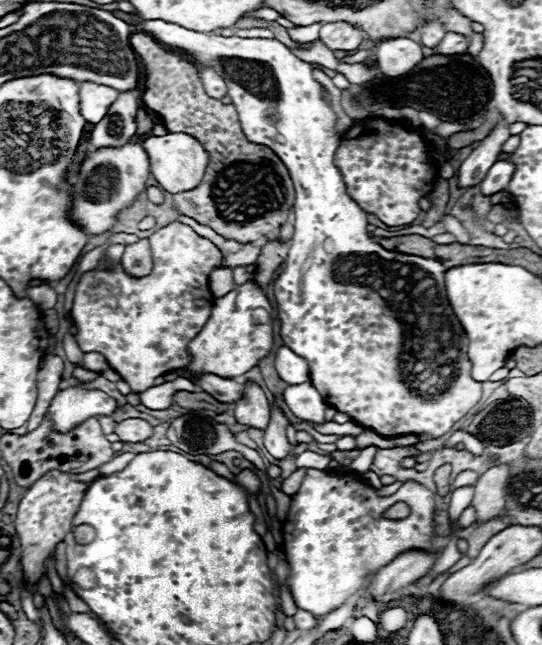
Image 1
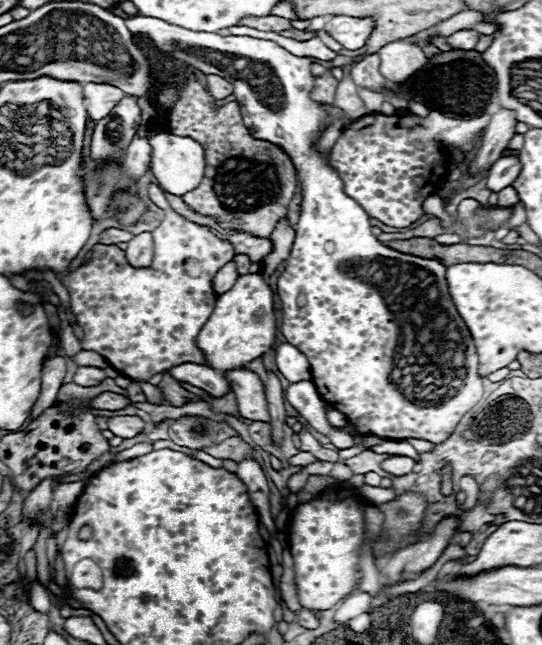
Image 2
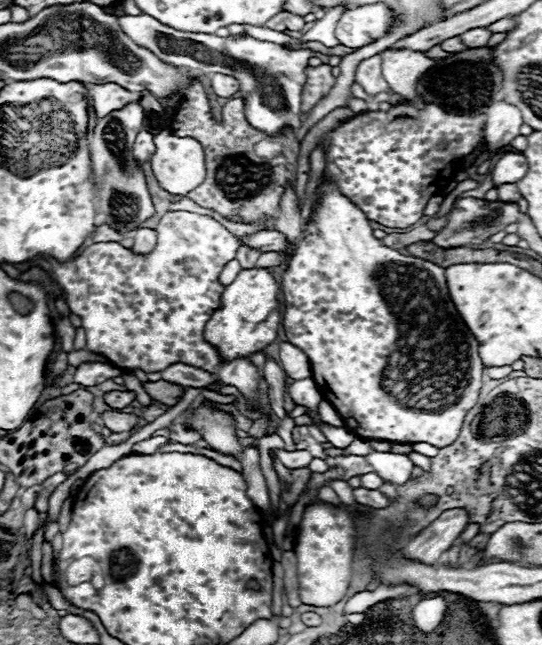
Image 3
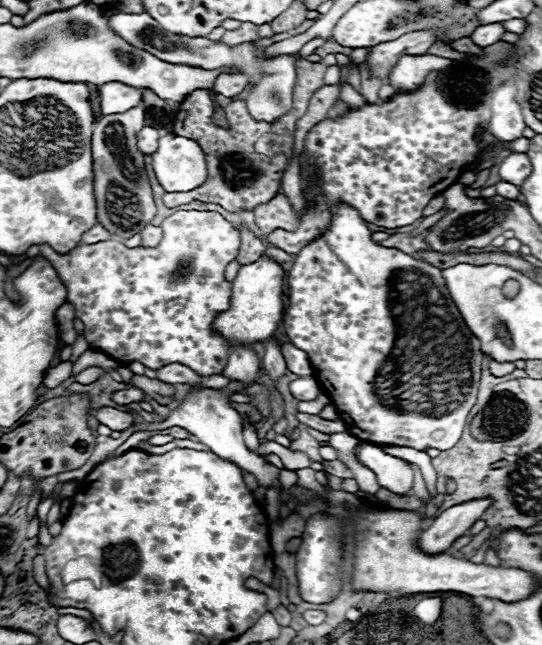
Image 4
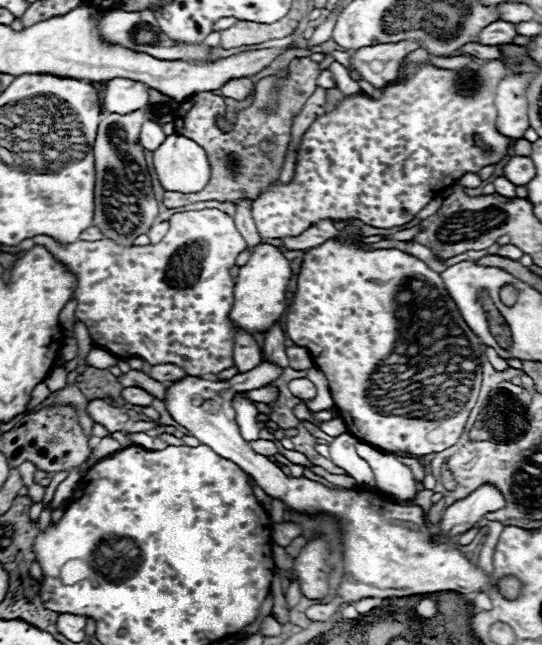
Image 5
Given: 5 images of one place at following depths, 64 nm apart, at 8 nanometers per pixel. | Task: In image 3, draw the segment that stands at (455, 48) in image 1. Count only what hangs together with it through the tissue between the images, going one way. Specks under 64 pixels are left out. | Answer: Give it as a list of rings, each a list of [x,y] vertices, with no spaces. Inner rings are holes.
[[[472,28],[472,30],[464,32],[464,34],[460,34],[458,38],[460,38],[462,44],[468,46],[468,48],[482,48],[482,46],[488,42],[490,34],[492,34],[492,32],[484,30],[484,28]]]

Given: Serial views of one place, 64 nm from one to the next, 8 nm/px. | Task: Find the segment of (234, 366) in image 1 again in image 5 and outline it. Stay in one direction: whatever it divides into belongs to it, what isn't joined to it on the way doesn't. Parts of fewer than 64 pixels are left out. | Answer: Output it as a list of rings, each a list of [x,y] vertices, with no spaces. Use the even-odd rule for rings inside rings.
[[[260,244],[248,264],[240,268],[240,274],[234,280],[234,306],[228,314],[234,330],[244,330],[250,334],[268,332],[286,310],[286,286],[290,278],[290,260],[286,260],[278,248],[270,244]]]

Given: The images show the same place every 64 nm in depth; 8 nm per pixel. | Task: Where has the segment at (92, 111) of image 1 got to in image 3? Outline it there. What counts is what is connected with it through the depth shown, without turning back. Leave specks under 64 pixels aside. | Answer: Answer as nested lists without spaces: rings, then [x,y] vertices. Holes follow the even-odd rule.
[[[88,84],[88,96],[92,98],[92,106],[98,118],[104,118],[106,114],[110,114],[112,110],[118,110],[122,106],[126,106],[132,100],[138,100],[138,94],[124,90],[118,84]]]

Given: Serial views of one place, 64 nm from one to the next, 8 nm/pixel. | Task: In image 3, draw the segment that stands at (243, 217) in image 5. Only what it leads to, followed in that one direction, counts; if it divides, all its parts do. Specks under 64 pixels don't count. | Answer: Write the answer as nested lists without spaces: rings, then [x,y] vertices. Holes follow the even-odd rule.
[[[240,246],[240,248],[238,248],[238,252],[236,252],[236,260],[240,262],[240,266],[242,266],[242,268],[252,268],[252,266],[256,264],[258,256],[260,256],[260,254],[258,254],[256,250],[246,248],[246,246]]]

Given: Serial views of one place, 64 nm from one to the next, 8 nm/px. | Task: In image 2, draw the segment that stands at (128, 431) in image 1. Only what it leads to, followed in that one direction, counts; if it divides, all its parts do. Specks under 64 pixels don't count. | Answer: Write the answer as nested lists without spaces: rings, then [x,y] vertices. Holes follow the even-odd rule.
[[[138,416],[108,418],[108,430],[114,432],[114,436],[120,436],[120,438],[134,438],[138,434],[144,434],[146,428],[148,428],[148,424]]]

